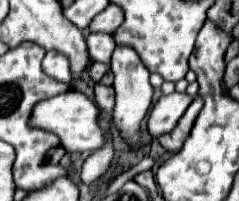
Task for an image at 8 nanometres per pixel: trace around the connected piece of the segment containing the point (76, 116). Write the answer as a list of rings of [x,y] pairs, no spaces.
[[[70,90],[70,92],[62,92],[58,96],[38,102],[32,110],[28,124],[32,128],[56,134],[60,138],[60,146],[66,152],[92,152],[100,148],[100,144],[104,142],[104,132],[100,132],[96,118],[98,118],[98,112],[96,112],[94,100],[90,100],[86,94],[78,90]]]

